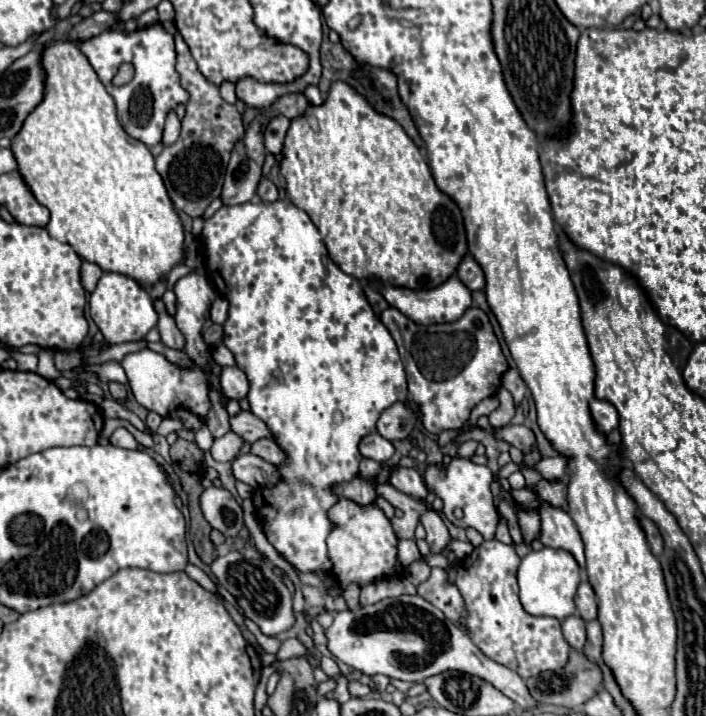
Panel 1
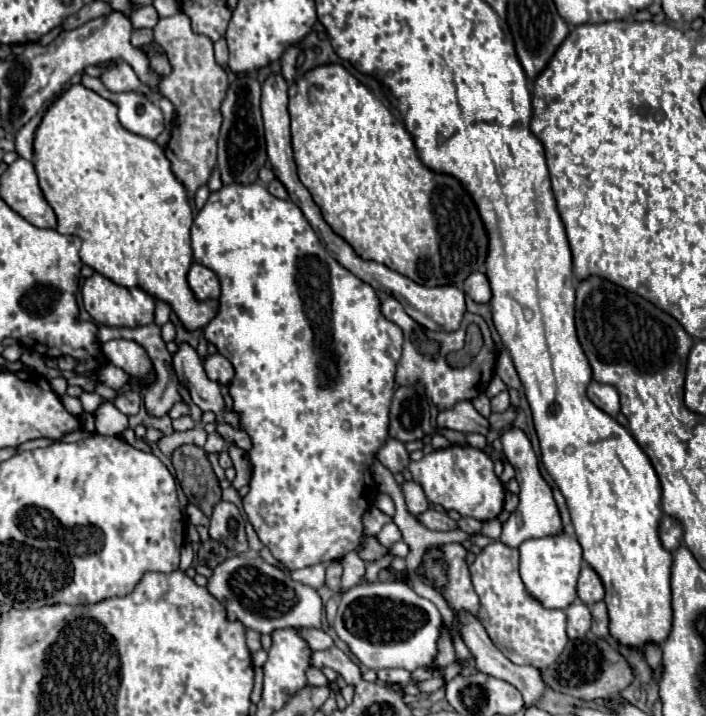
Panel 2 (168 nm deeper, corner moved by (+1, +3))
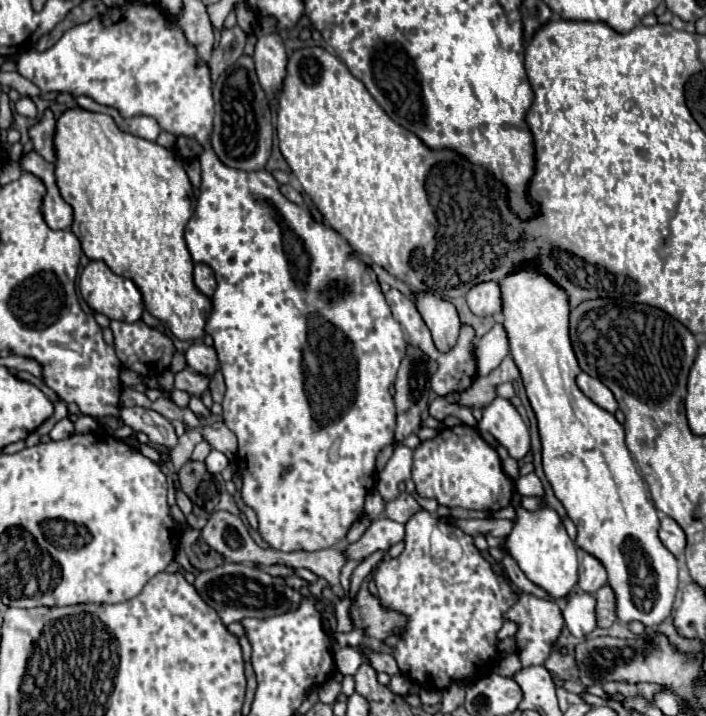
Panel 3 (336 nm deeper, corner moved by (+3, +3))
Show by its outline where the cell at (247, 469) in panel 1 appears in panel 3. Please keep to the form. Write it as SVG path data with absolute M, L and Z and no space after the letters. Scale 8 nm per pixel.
M212 451L212 453L206 457L204 465L206 465L206 471L208 471L208 473L216 475L216 473L222 473L222 471L228 467L228 459L226 459L224 453Z

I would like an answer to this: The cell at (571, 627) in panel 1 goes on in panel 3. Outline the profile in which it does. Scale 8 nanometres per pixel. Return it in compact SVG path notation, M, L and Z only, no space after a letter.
M580 591L578 595L574 595L566 601L562 615L564 615L568 631L574 637L582 639L596 629L594 607L596 607L596 597L592 593L586 593L586 591Z

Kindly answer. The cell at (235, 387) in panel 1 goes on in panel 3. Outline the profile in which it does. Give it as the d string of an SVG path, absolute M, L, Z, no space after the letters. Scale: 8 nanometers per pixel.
M192 343L188 347L186 355L186 363L190 369L194 369L196 373L204 375L204 377L212 377L216 367L218 367L218 357L216 351L204 343Z

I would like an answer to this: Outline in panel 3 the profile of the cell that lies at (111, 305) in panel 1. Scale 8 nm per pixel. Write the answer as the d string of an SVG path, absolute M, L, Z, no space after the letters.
M90 261L82 275L80 275L80 293L84 297L84 301L98 313L106 315L108 319L118 319L118 321L138 321L142 317L144 305L142 305L142 295L136 289L134 283L130 283L128 279L112 273L108 269L108 265L104 261Z

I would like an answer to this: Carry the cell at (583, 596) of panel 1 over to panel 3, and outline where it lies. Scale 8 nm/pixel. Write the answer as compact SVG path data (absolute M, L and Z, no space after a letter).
M584 553L578 565L578 585L586 593L596 593L602 585L606 585L606 569L604 565L590 553Z

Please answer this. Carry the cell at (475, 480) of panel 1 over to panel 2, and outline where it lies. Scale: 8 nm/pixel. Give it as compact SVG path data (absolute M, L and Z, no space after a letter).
M452 445L424 455L420 461L410 463L412 479L418 481L434 505L442 505L446 511L456 511L460 517L472 517L478 521L492 521L504 507L504 487L494 475L490 457L470 445Z

